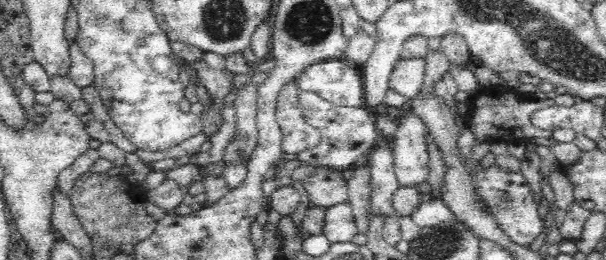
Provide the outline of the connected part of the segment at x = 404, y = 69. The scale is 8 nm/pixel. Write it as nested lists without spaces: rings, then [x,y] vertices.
[[[422,58],[399,59],[389,80],[389,89],[410,99],[420,94],[425,79],[425,63]]]

